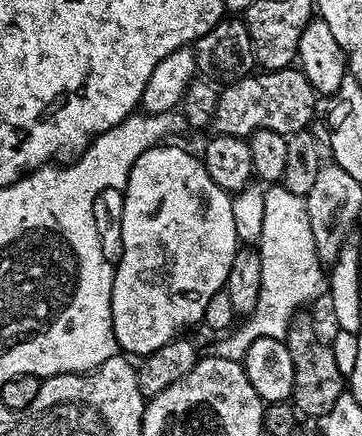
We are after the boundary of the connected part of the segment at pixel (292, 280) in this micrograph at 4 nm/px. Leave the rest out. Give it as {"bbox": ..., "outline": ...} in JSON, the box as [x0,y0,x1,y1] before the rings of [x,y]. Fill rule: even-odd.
{"bbox":[212,185,327,363],"outline":[[[273,185],[263,197],[263,233],[259,240],[263,285],[259,289],[259,301],[255,309],[244,320],[241,328],[222,334],[212,354],[227,361],[241,363],[249,347],[261,337],[284,340],[289,334],[289,325],[295,316],[312,299],[326,294],[327,271],[317,256],[315,236],[311,233],[311,221],[307,221],[307,205],[304,195],[291,193],[291,189]]]}

